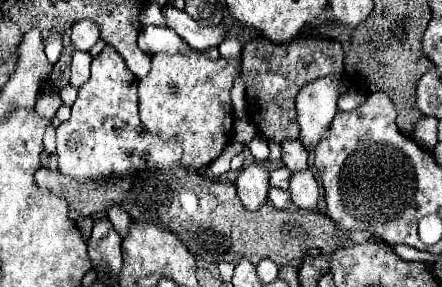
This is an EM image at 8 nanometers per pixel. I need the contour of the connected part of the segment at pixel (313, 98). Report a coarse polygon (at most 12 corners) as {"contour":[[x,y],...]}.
{"contour":[[317,79],[297,95],[299,141],[325,137],[339,99],[339,79]]}

